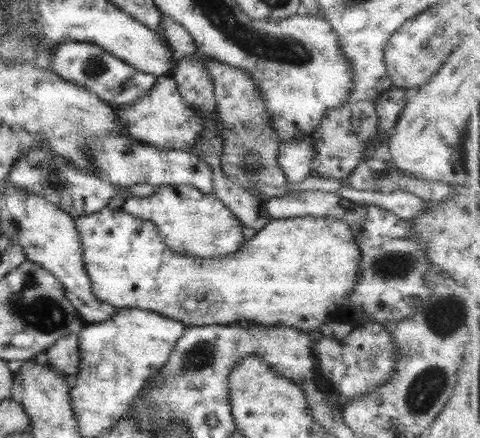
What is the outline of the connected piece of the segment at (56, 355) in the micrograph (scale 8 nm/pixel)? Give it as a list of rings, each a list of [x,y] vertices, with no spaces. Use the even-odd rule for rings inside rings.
[[[67,334],[55,342],[49,349],[35,358],[37,362],[44,362],[63,379],[74,380],[80,370],[82,356],[79,349],[78,334]]]

